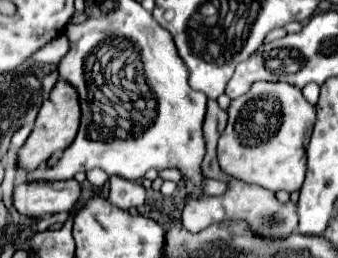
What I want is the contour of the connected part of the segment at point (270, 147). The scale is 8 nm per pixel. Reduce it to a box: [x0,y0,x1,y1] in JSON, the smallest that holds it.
[218,83,316,191]

